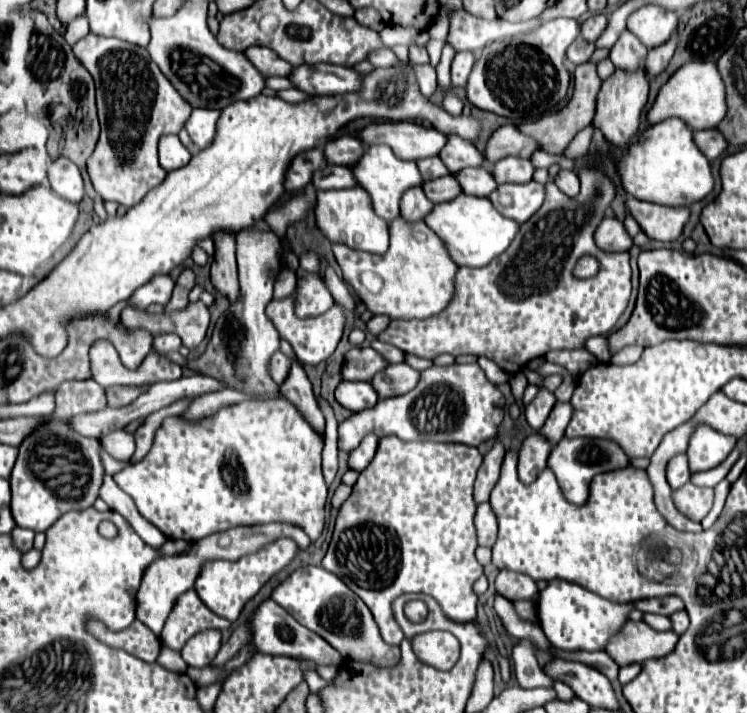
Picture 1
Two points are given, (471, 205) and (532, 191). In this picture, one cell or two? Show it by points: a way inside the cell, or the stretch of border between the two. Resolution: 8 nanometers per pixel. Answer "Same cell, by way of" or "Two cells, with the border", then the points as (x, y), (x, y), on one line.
Two cells, with the border (489, 197), (493, 206), (505, 218), (511, 218), (511, 220), (518, 222), (520, 225)

